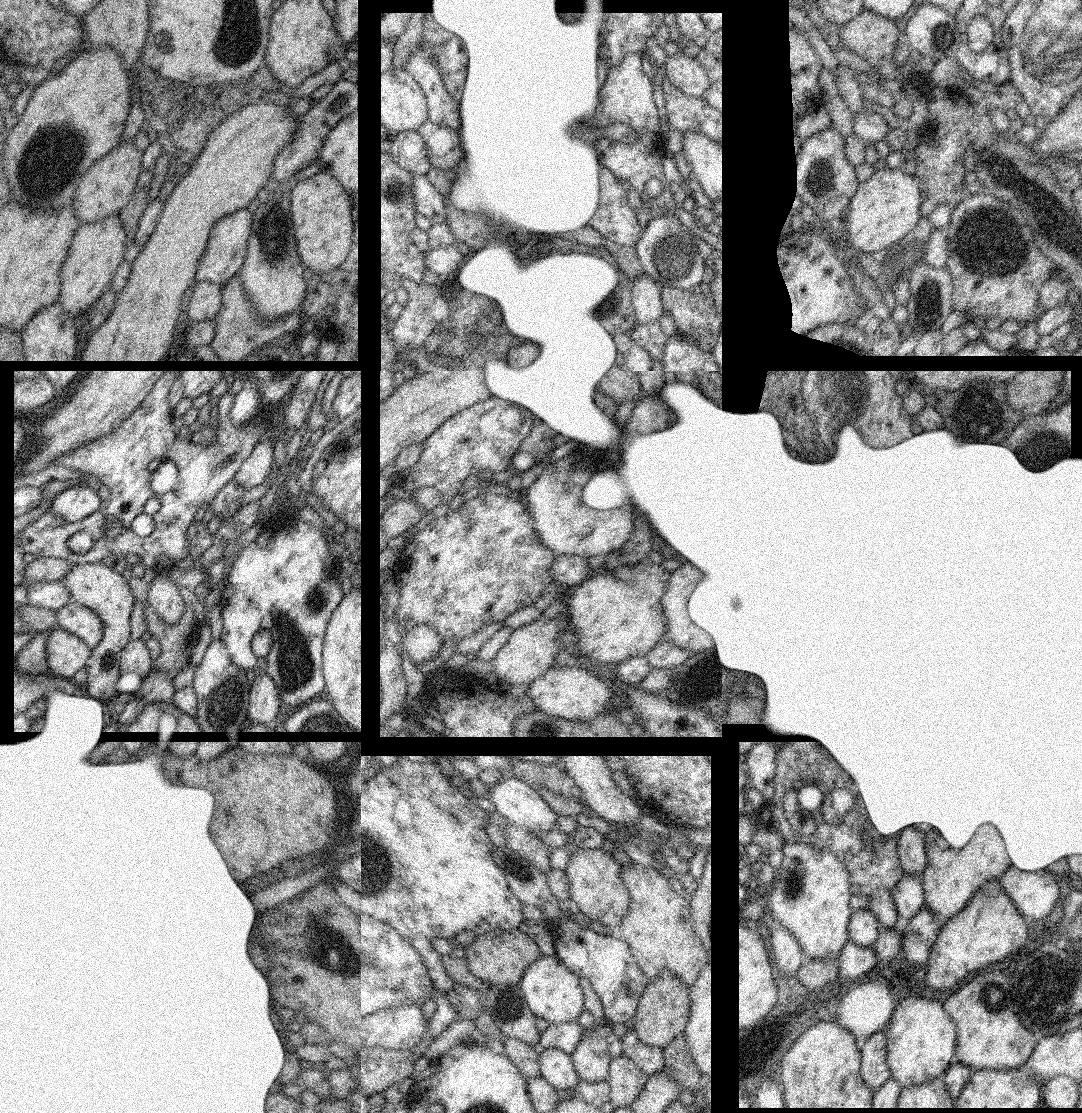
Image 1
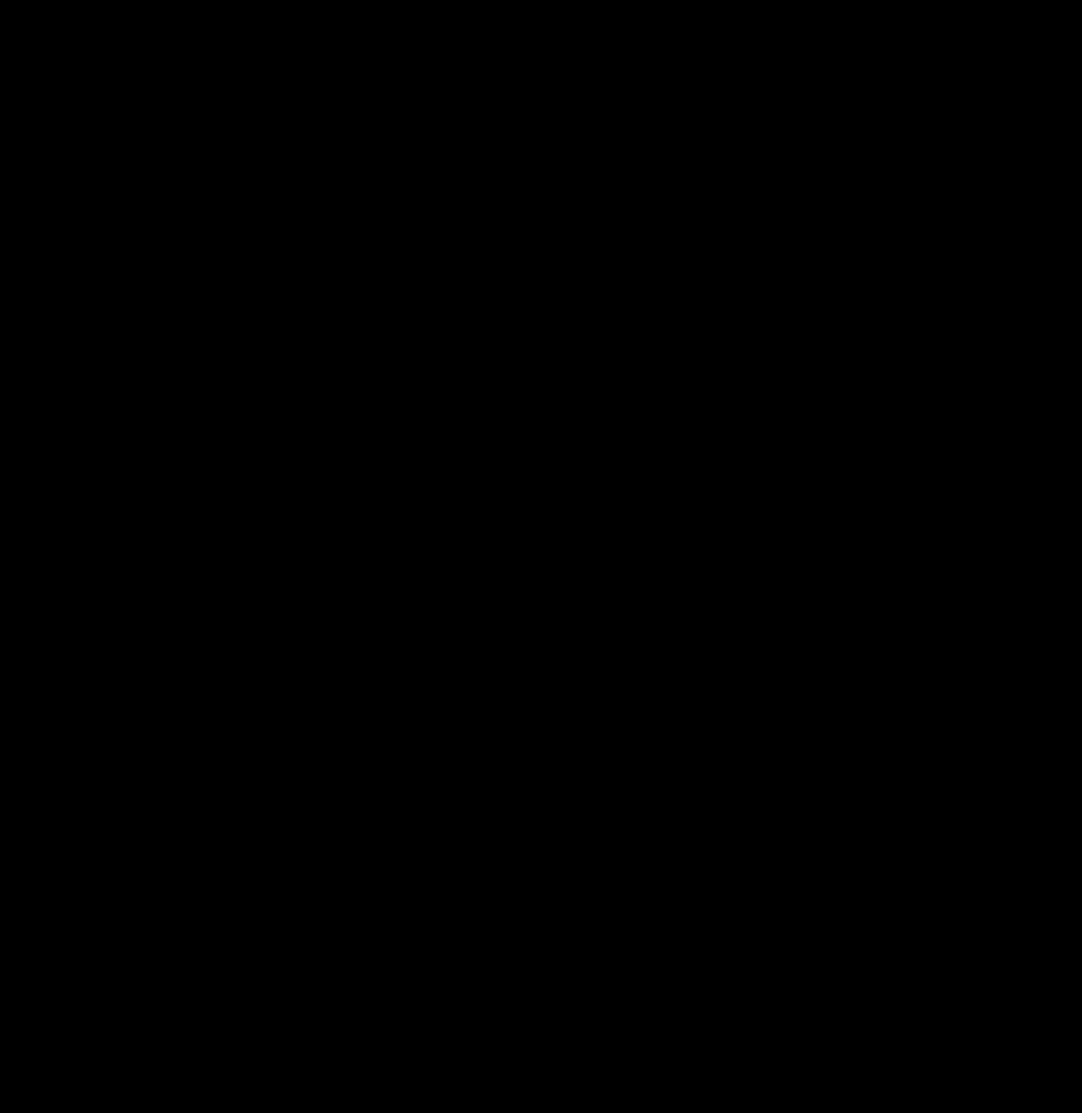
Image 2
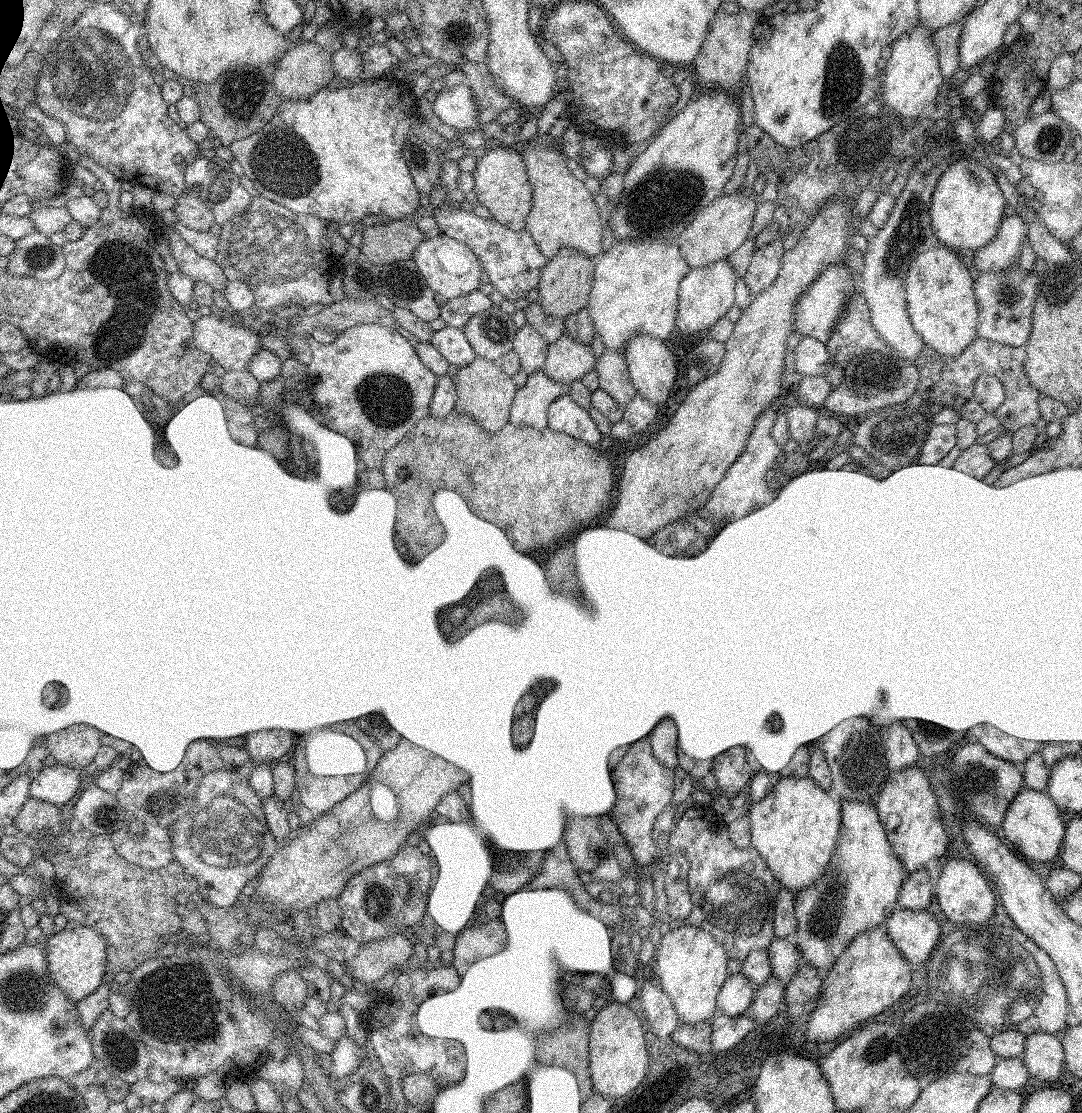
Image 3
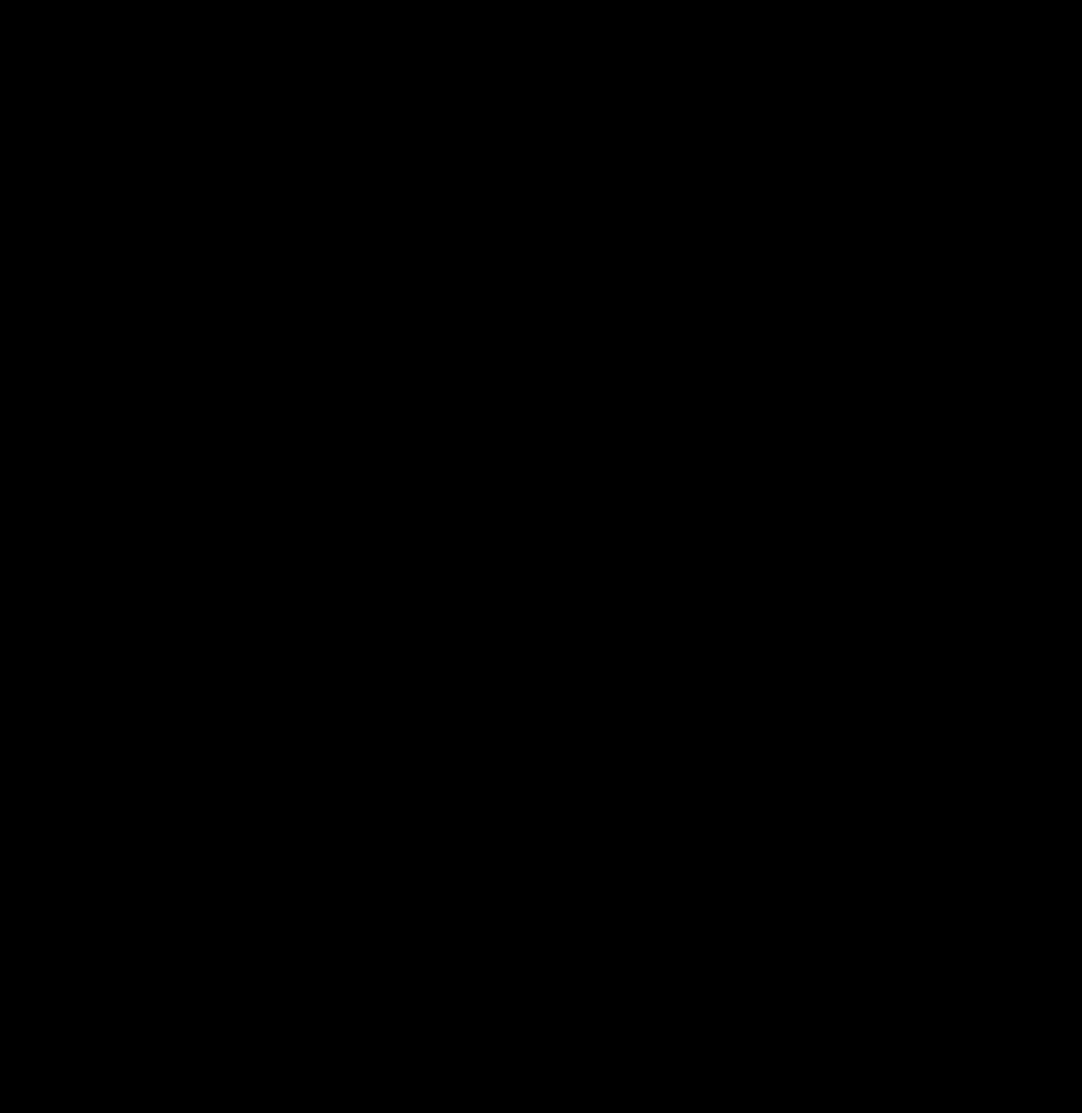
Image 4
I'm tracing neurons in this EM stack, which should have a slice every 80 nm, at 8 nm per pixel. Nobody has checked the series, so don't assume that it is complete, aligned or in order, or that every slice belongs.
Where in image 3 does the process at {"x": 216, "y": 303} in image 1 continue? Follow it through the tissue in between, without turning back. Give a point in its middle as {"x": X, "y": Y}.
{"x": 812, "y": 360}

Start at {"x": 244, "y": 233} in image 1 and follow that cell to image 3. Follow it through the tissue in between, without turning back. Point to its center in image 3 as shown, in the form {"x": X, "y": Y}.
{"x": 816, "y": 310}

